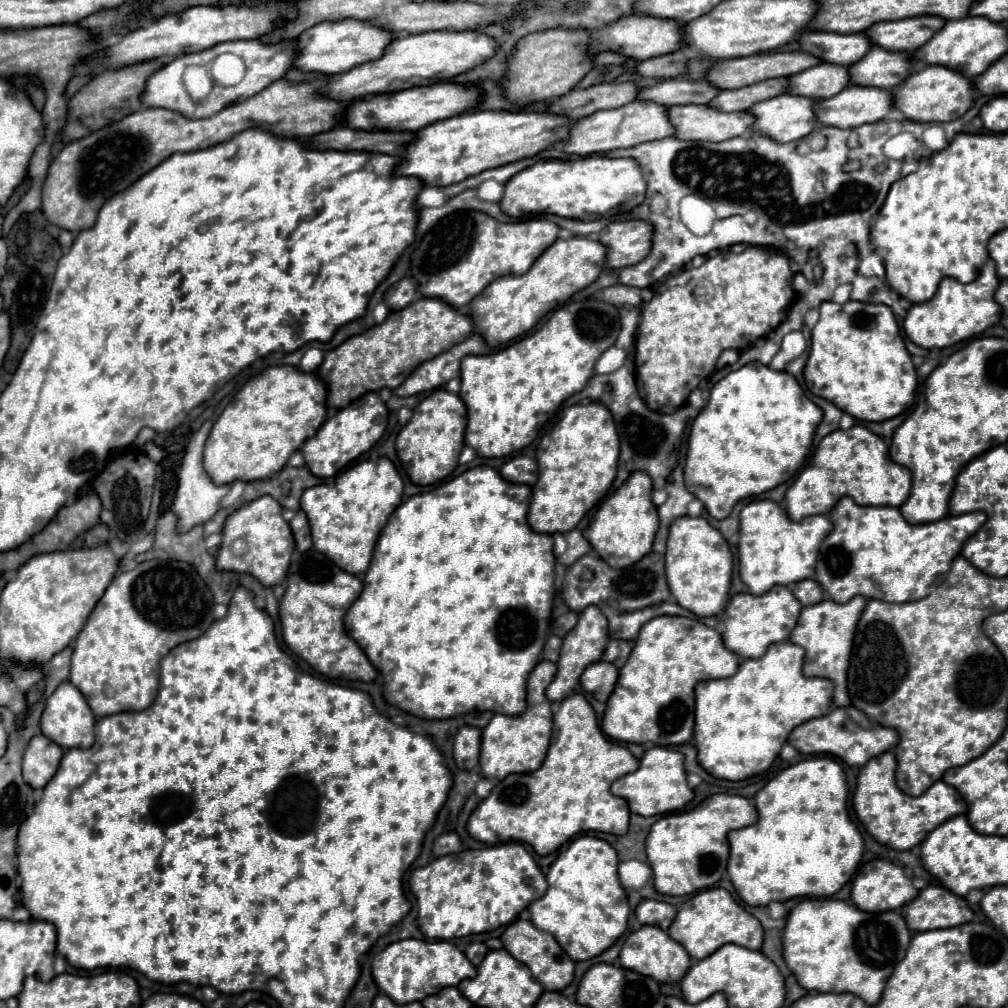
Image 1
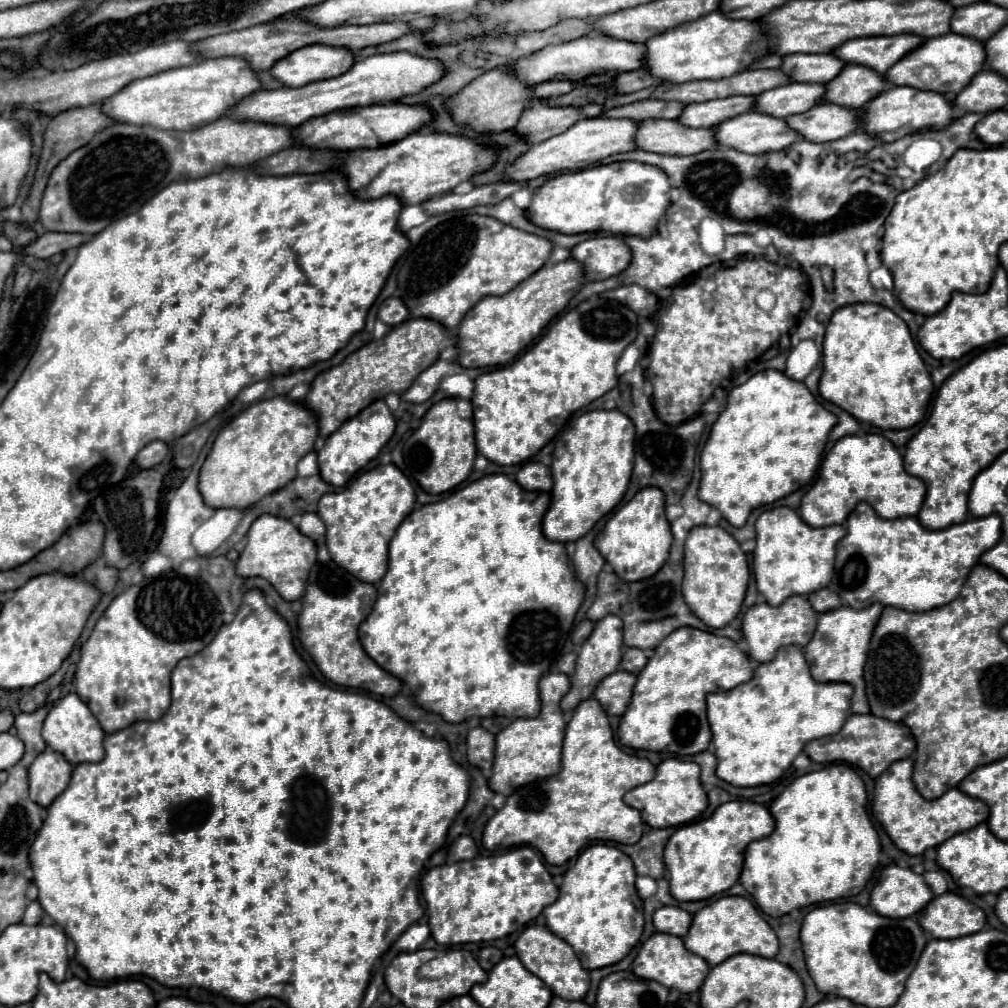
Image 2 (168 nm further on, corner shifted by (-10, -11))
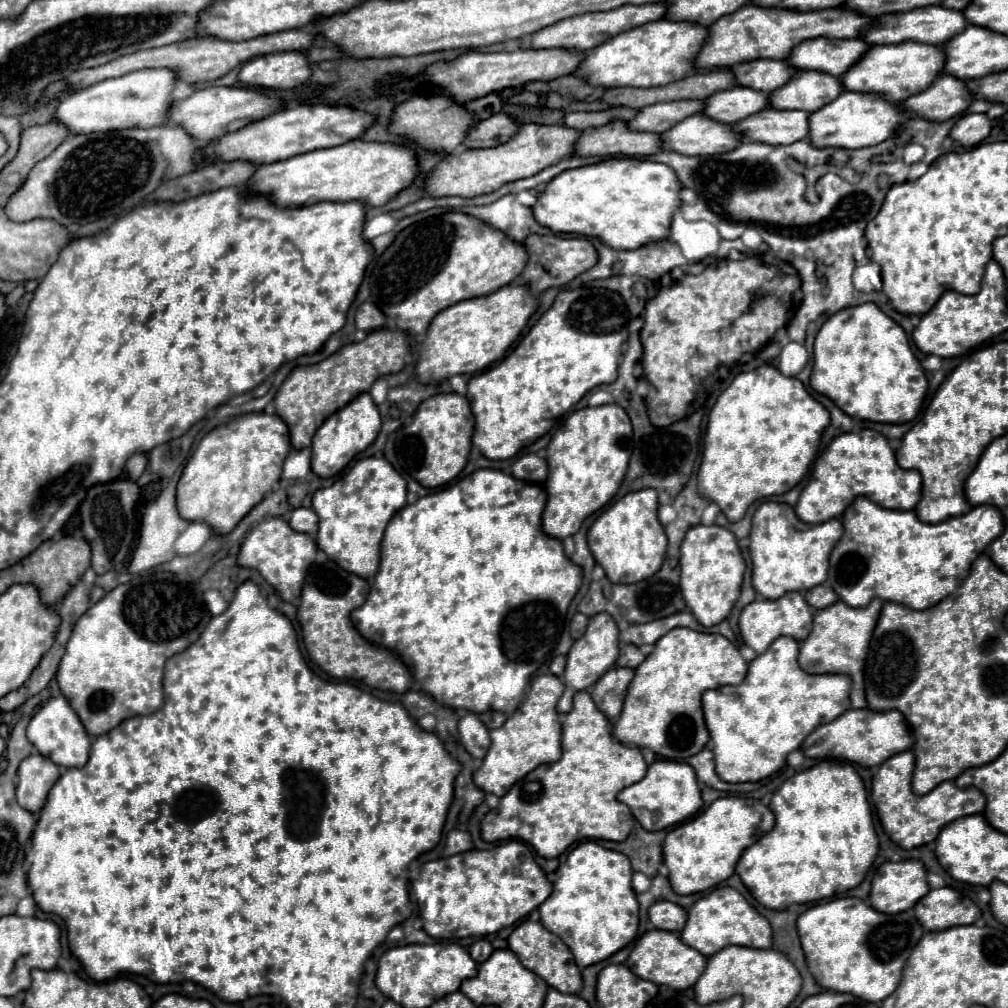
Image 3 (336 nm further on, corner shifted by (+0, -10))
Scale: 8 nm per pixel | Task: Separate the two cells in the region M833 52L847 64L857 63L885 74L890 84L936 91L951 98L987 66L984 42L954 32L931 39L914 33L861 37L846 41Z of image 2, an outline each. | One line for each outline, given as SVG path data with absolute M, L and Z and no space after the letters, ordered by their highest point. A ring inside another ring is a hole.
M951 32L938 38L925 39L924 43L899 59L885 73L886 80L893 85L914 87L919 90L931 90L955 98L958 92L970 84L970 80L986 64L986 47L983 41L974 37Z
M914 33L861 37L846 41L833 52L847 64L857 63L885 74L899 59L920 47L924 41L925 38Z

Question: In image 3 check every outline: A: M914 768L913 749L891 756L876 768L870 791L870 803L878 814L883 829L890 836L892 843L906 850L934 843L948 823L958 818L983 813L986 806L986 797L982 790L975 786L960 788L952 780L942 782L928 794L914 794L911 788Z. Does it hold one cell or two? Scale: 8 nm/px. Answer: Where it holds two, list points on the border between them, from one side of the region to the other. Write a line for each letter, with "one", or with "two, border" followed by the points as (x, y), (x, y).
A: one

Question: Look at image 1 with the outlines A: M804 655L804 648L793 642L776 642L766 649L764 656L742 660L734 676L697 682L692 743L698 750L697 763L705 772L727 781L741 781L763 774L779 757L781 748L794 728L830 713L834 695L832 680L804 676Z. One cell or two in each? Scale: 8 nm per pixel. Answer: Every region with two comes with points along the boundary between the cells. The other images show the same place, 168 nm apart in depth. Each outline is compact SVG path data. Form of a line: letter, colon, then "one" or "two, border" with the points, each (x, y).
A: one

